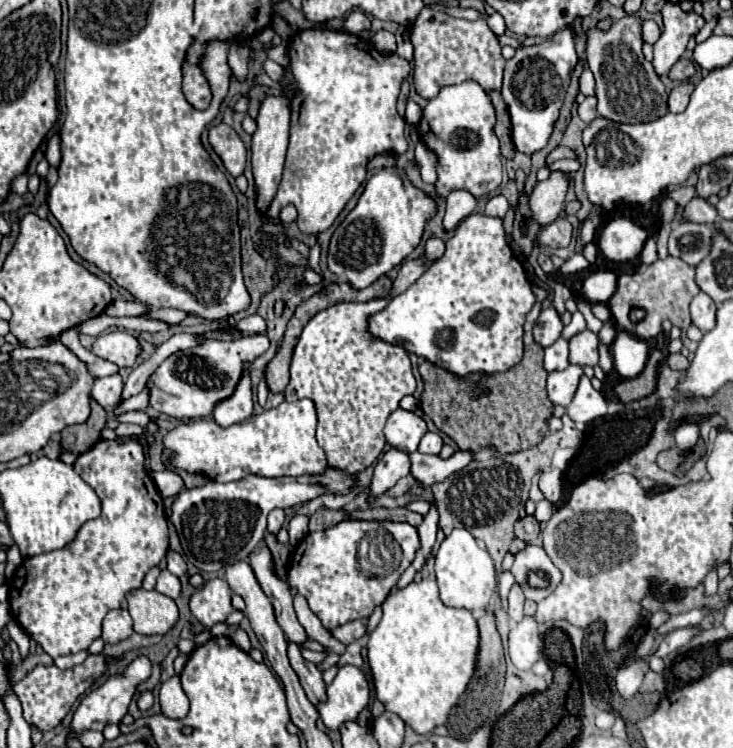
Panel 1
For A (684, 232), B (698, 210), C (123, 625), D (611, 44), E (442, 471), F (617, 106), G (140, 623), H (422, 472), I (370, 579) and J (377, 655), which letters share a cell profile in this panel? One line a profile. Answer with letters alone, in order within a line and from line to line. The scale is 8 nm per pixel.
A
B
C
D F
E H
G
I
J

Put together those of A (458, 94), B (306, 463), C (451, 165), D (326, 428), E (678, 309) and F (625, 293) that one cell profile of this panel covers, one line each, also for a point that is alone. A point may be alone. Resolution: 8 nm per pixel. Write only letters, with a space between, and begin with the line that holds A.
A C
B
D
E F

